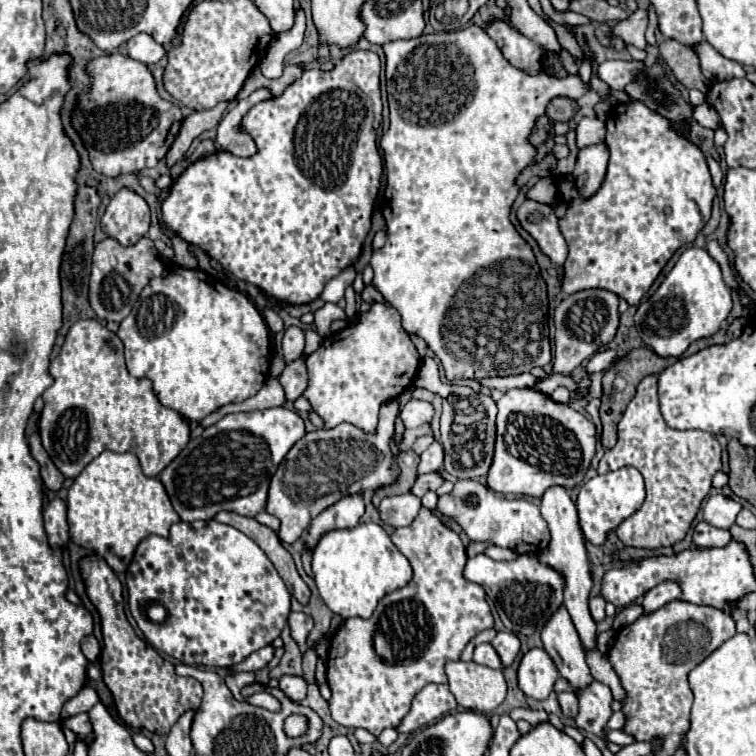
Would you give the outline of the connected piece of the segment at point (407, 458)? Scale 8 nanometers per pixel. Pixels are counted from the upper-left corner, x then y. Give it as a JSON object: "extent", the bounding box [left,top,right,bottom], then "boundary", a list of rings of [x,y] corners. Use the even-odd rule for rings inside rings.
{"extent":[373,449,419,509],"boundary":[[[411,449],[401,451],[397,455],[397,467],[399,467],[399,479],[395,485],[377,489],[373,493],[373,505],[375,509],[379,509],[379,503],[383,497],[393,497],[393,495],[401,495],[401,493],[409,493],[415,479],[417,479],[417,463],[419,463],[419,455]]]}

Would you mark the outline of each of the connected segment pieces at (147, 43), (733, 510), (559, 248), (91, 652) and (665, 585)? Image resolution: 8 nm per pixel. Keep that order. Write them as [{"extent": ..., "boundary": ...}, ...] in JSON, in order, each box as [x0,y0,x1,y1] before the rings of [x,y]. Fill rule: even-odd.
[{"extent":[127,33,165,65],"boundary":[[[141,33],[141,35],[135,35],[127,41],[127,51],[129,51],[129,57],[145,63],[145,65],[153,65],[157,61],[161,61],[161,57],[165,55],[165,47],[155,43],[149,35]]]},{"extent":[703,495,741,529],"boundary":[[[711,495],[703,507],[703,515],[705,521],[711,523],[713,527],[721,527],[721,529],[729,529],[735,523],[737,513],[741,511],[741,503],[733,501],[731,497],[725,495]]]},{"extent":[517,199,567,265],"boundary":[[[527,199],[517,209],[517,217],[519,217],[523,229],[527,229],[533,235],[533,239],[539,243],[543,253],[555,265],[563,265],[565,257],[567,257],[567,245],[565,245],[565,239],[561,237],[559,219],[555,217],[553,207]]]},{"extent":[81,635,99,661],"boundary":[[[87,635],[83,641],[81,641],[81,649],[83,649],[83,655],[89,659],[89,661],[97,661],[99,659],[99,641],[93,637],[93,635]]]},{"extent":[643,581,681,613],"boundary":[[[663,581],[661,585],[649,589],[649,593],[645,593],[643,597],[643,611],[645,613],[651,613],[659,607],[663,607],[665,603],[673,601],[673,599],[679,599],[681,597],[681,587],[677,585],[677,581]]]}]

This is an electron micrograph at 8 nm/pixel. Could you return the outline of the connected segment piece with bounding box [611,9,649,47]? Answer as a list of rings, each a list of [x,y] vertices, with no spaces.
[[[639,9],[639,11],[635,11],[629,19],[617,23],[617,25],[611,29],[611,35],[621,37],[627,45],[635,45],[635,47],[639,47],[639,39],[645,35],[647,23],[649,23],[649,19],[647,19],[647,11]]]

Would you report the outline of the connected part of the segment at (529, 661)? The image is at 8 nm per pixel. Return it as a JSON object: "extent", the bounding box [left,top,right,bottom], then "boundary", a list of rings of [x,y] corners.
{"extent":[517,649,559,699],"boundary":[[[529,649],[519,663],[517,679],[519,689],[533,699],[547,699],[553,691],[553,685],[557,681],[559,673],[551,657],[545,653],[545,649]]]}

